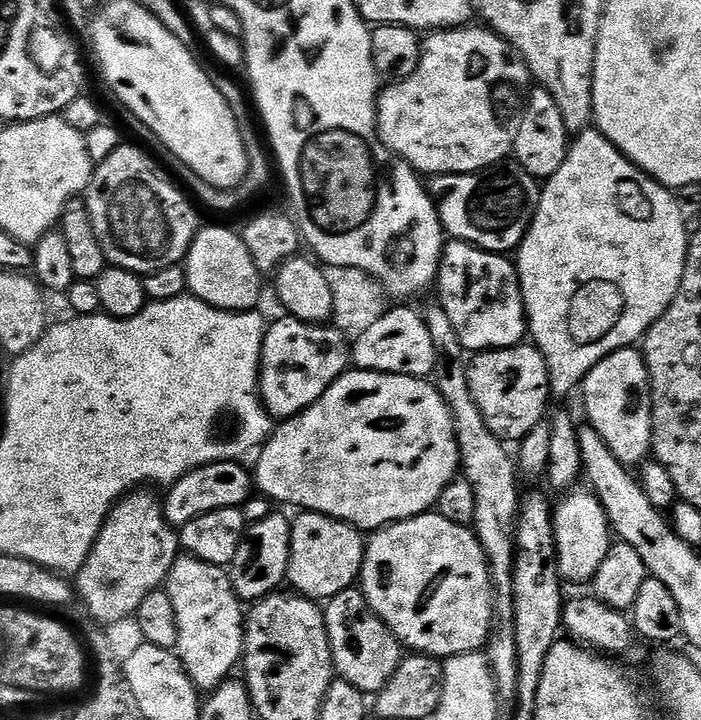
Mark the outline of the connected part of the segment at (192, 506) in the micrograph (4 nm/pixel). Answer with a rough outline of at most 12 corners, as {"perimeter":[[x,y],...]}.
{"perimeter":[[239,459],[190,470],[167,489],[179,530],[214,510],[243,508],[254,476]]}

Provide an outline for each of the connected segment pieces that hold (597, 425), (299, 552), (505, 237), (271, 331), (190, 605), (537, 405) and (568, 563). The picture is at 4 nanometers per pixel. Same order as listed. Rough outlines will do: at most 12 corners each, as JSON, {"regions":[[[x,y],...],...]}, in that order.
{"regions":[[[623,348],[584,378],[587,423],[614,458],[652,451],[652,381]],[[321,512],[292,520],[287,583],[317,602],[360,579],[365,533]],[[508,162],[443,177],[440,224],[453,240],[511,253],[541,181]],[[267,325],[260,398],[280,422],[350,368],[339,328]],[[177,556],[175,651],[208,694],[241,663],[245,609],[219,564]],[[531,342],[473,355],[486,426],[520,442],[545,419],[548,367]],[[578,488],[553,511],[563,581],[588,584],[611,548],[594,492]]]}

